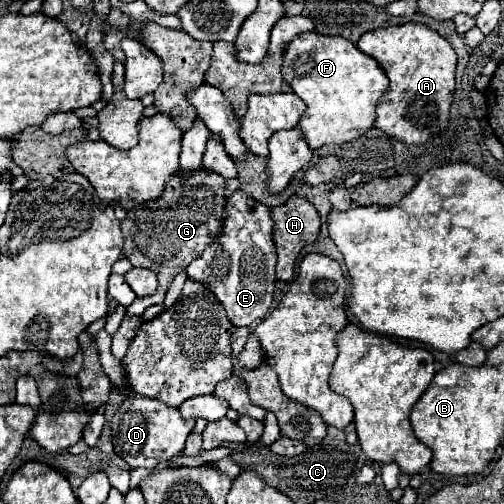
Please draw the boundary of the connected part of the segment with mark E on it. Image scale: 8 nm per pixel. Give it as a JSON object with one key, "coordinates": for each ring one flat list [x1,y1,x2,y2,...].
{"coordinates":[[237,190,225,202,225,218,221,224,221,232,211,240,205,252,187,266,189,280,195,280,207,286,217,296,217,300,223,304,229,320,235,326,251,326,263,320,267,310,271,308,273,292,275,292,275,262,277,262,275,244,273,244,271,234,273,234,273,224,271,224,269,208,257,202,255,198,251,198,247,192]]}

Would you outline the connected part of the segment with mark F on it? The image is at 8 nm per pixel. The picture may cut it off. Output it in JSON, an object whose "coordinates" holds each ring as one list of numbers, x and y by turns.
{"coordinates":[[317,32,299,34,289,42,281,74,307,106,299,128,311,150,325,144,351,142,367,132,375,122,375,106,389,86,377,60,359,52,353,42,343,36,323,36]]}

